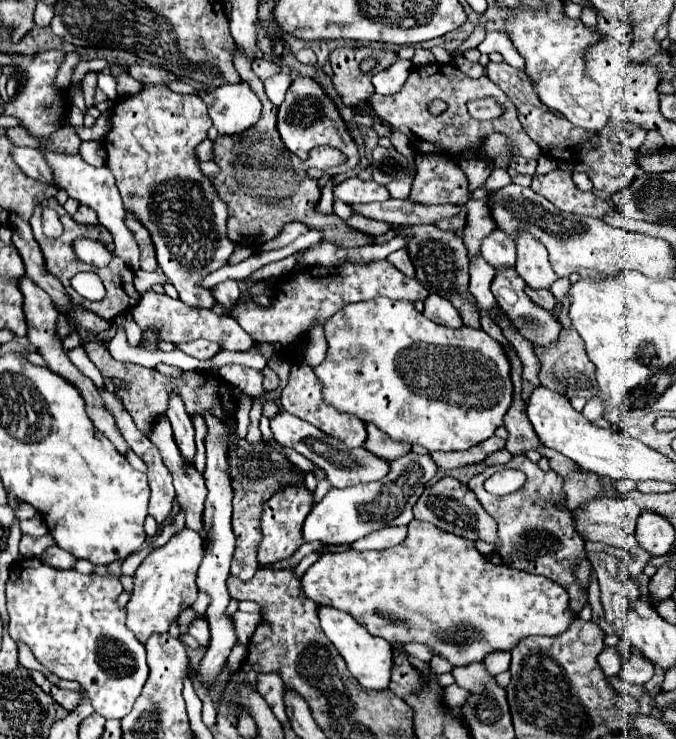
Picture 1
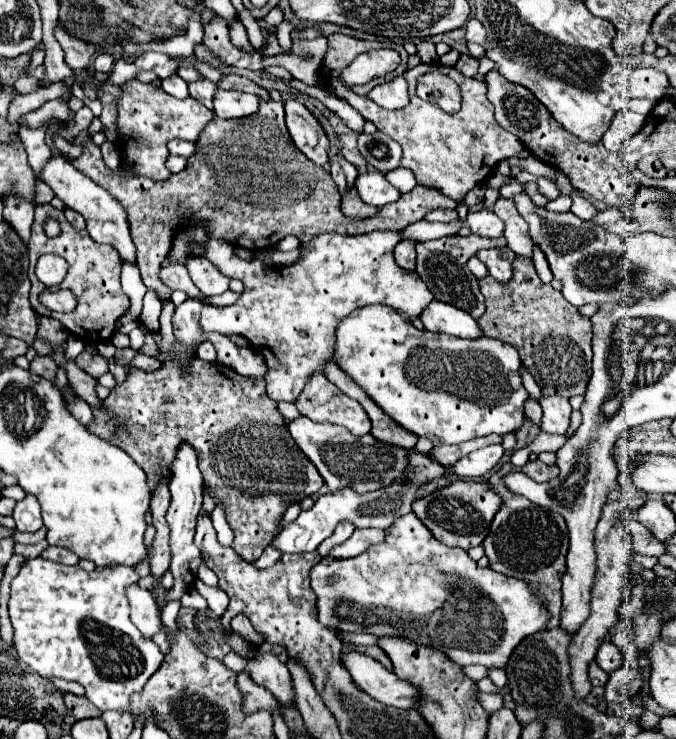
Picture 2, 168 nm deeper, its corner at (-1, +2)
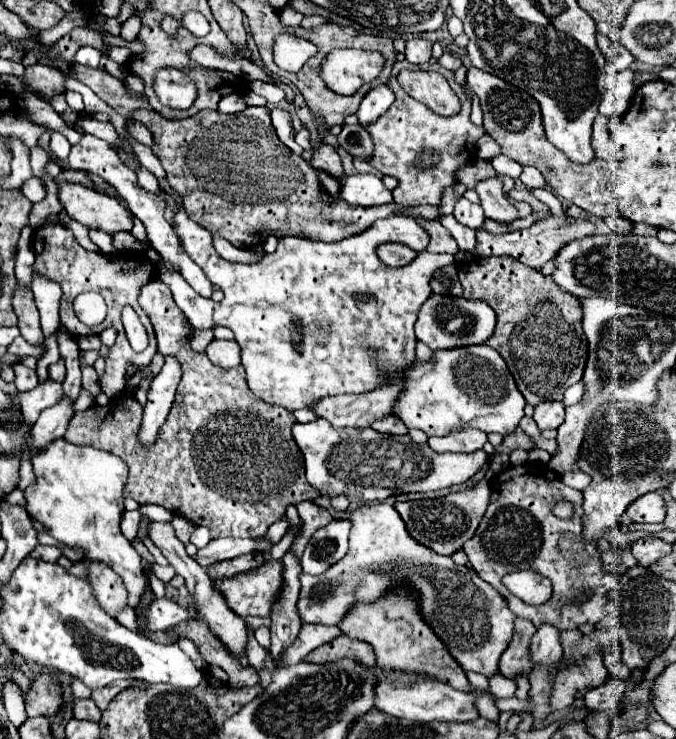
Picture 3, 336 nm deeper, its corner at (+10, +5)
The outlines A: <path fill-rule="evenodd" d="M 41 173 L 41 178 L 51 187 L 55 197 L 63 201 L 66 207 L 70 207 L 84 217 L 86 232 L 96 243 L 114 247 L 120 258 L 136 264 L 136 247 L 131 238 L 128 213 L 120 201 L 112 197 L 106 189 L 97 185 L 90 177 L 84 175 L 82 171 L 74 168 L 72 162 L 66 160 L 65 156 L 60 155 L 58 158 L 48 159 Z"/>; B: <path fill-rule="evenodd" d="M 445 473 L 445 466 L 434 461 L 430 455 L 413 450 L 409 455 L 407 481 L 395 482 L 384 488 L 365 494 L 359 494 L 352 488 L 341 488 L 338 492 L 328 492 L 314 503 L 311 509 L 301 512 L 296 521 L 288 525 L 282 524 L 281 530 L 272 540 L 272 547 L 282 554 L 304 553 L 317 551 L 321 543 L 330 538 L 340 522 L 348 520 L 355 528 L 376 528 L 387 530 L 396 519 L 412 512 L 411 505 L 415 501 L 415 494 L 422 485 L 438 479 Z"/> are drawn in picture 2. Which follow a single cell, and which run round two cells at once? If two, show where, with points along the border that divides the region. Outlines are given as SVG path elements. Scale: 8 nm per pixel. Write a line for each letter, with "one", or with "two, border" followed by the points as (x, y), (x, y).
A: one
B: one

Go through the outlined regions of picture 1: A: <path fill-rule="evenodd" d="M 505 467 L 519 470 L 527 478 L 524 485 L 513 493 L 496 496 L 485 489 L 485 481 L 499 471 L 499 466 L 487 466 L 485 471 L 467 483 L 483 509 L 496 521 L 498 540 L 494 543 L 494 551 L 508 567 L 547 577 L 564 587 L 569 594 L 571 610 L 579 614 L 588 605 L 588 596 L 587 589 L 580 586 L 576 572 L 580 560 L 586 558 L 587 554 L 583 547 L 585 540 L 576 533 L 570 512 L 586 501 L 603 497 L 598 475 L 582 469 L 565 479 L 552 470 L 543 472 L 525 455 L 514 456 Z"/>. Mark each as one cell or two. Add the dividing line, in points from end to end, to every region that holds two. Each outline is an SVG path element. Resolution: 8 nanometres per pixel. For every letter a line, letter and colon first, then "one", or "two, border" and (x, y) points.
A: two, border (565, 479), (563, 494), (565, 496), (565, 508), (569, 512)

